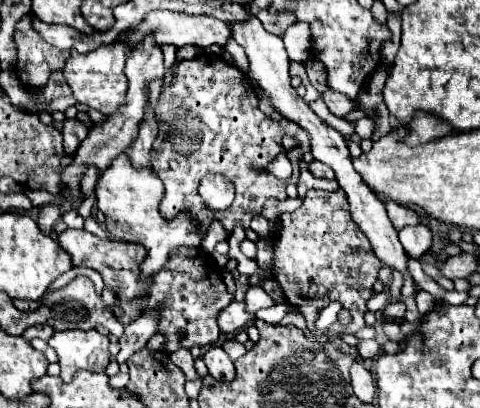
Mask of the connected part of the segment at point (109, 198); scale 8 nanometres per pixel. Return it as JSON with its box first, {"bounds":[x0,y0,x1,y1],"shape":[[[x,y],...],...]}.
{"bounds":[95,154,203,284],"shape":[[[125,154],[117,156],[117,160],[113,160],[113,164],[103,172],[99,184],[95,186],[95,196],[99,210],[107,216],[105,226],[113,240],[131,240],[145,244],[147,258],[141,264],[141,280],[145,284],[151,282],[149,276],[153,276],[167,264],[171,250],[179,246],[193,248],[201,244],[203,236],[197,232],[199,222],[193,220],[189,212],[181,212],[173,220],[165,220],[159,214],[159,202],[163,198],[163,182],[151,168],[133,168],[131,160]]]}

